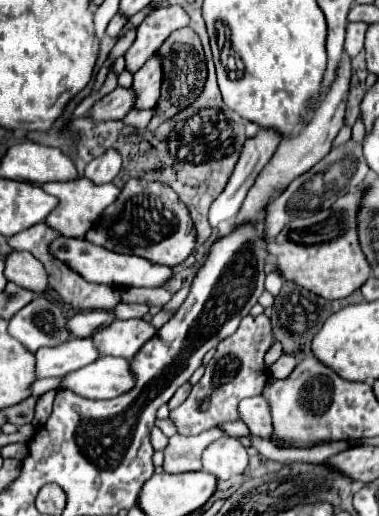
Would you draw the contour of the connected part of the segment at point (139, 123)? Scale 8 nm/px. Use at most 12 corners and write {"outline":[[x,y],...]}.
{"outline":[[130,111],[122,123],[132,129],[144,129],[152,111]]}

